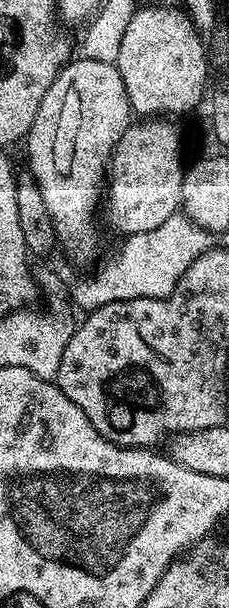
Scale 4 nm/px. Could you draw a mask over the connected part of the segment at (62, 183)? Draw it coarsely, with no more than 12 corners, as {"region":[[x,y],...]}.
{"region":[[72,59],[26,134],[55,234],[99,252],[105,169],[133,123],[114,63]]}

